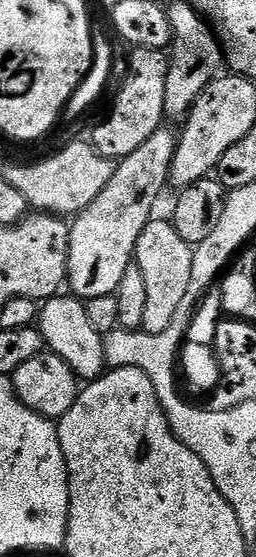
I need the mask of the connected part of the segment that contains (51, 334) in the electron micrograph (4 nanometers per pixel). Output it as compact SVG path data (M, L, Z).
M59 294L50 297L41 305L36 327L42 333L43 342L77 374L79 381L99 380L108 371L104 354L104 336L92 326L85 303L73 294Z

